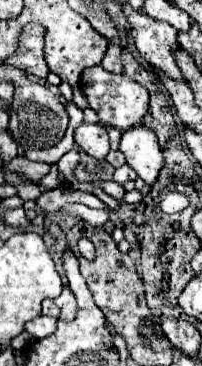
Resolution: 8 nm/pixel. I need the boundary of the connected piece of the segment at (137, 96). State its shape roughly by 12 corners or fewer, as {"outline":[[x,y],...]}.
{"outline":[[101,65],[81,73],[81,91],[101,125],[127,131],[147,113],[149,93]]}

